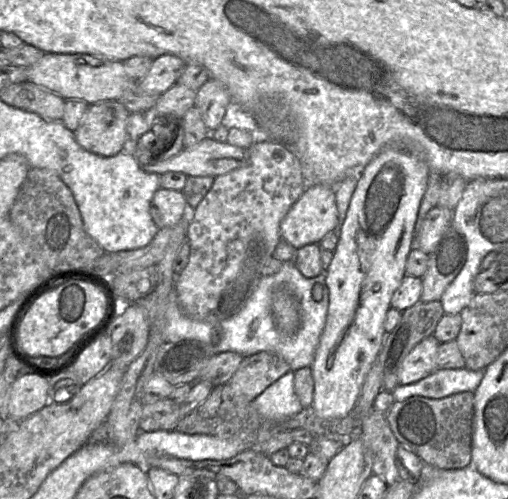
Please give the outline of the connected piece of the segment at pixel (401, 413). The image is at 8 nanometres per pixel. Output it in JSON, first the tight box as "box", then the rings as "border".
{"box":[385,391,474,470],"border":[[[464,391],[442,399],[412,396],[394,401],[385,417],[398,442],[416,453],[424,463],[446,470],[472,465],[474,392]]]}

